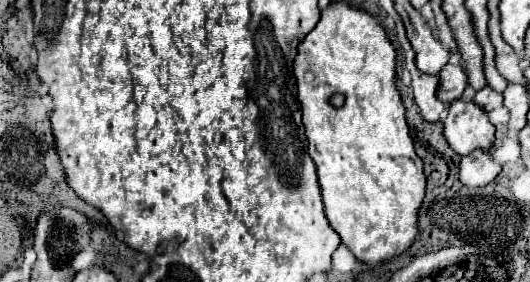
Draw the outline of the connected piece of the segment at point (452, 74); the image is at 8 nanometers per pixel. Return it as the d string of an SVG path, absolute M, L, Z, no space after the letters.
M446 64L440 72L440 88L438 88L438 100L444 104L452 104L458 100L468 84L466 72L460 66Z

